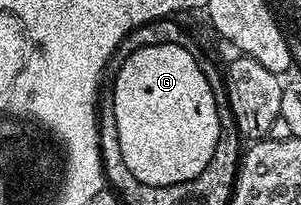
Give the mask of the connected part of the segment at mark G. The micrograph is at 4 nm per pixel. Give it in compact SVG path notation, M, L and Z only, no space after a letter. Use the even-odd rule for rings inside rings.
M157 44L156 46L144 46L118 65L117 72L113 73L112 91L114 93L114 113L116 114L116 134L120 138L120 154L124 154L124 166L132 170L132 175L140 182L144 182L153 188L167 188L180 182L188 182L196 178L212 162L212 154L216 150L216 142L220 138L220 114L216 114L216 98L212 98L212 86L208 86L208 78L204 78L201 59L189 48L179 44Z

